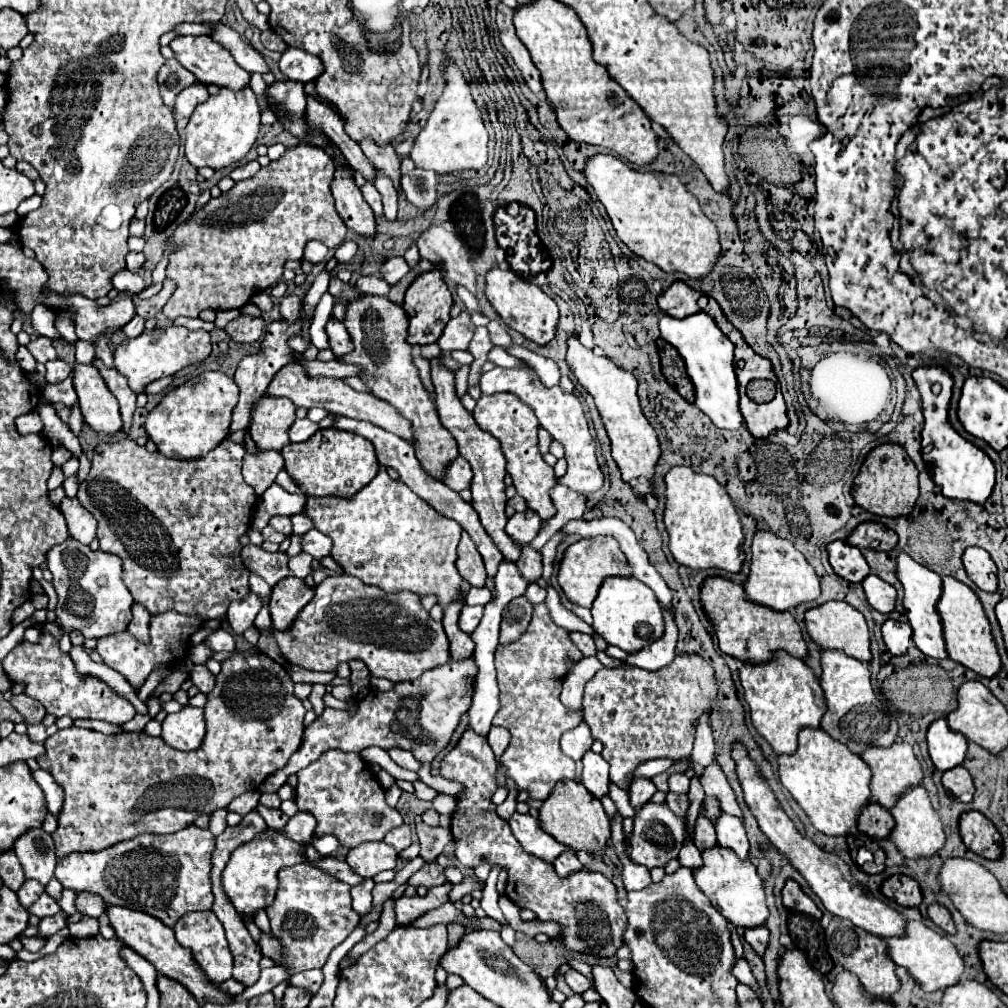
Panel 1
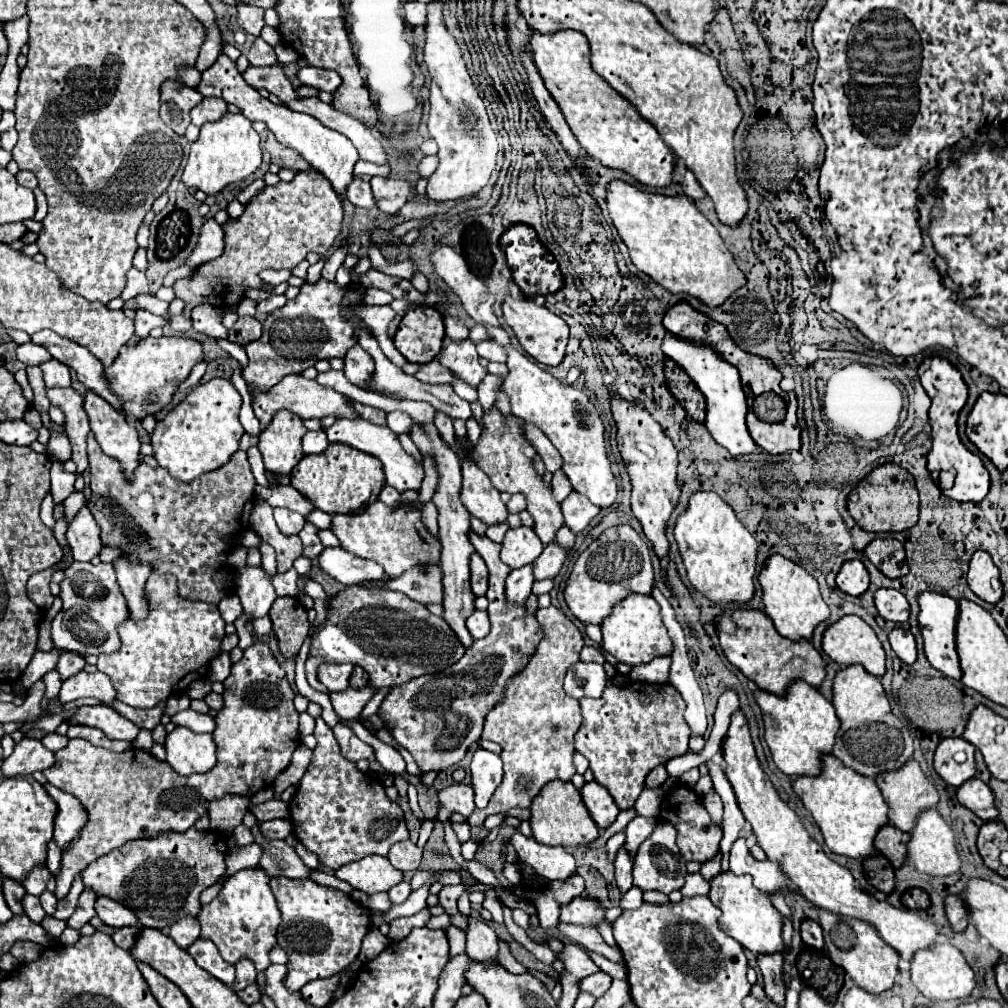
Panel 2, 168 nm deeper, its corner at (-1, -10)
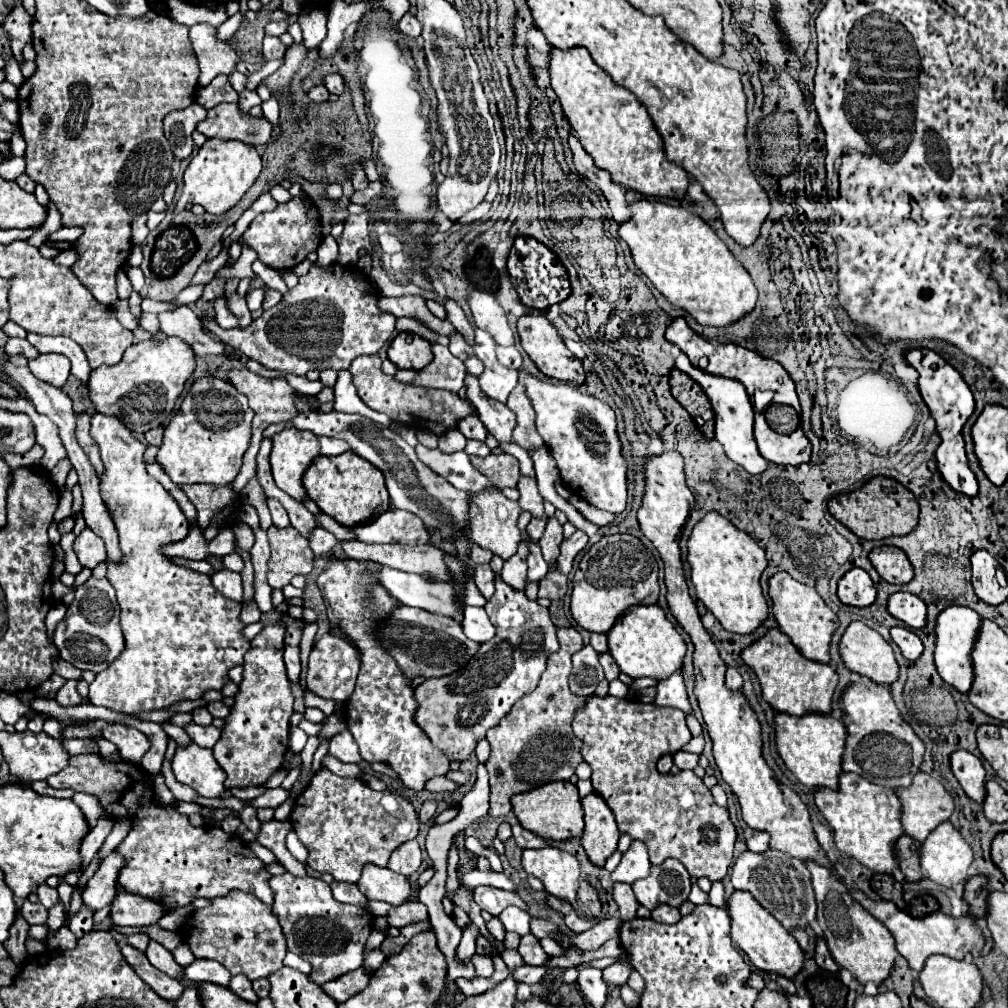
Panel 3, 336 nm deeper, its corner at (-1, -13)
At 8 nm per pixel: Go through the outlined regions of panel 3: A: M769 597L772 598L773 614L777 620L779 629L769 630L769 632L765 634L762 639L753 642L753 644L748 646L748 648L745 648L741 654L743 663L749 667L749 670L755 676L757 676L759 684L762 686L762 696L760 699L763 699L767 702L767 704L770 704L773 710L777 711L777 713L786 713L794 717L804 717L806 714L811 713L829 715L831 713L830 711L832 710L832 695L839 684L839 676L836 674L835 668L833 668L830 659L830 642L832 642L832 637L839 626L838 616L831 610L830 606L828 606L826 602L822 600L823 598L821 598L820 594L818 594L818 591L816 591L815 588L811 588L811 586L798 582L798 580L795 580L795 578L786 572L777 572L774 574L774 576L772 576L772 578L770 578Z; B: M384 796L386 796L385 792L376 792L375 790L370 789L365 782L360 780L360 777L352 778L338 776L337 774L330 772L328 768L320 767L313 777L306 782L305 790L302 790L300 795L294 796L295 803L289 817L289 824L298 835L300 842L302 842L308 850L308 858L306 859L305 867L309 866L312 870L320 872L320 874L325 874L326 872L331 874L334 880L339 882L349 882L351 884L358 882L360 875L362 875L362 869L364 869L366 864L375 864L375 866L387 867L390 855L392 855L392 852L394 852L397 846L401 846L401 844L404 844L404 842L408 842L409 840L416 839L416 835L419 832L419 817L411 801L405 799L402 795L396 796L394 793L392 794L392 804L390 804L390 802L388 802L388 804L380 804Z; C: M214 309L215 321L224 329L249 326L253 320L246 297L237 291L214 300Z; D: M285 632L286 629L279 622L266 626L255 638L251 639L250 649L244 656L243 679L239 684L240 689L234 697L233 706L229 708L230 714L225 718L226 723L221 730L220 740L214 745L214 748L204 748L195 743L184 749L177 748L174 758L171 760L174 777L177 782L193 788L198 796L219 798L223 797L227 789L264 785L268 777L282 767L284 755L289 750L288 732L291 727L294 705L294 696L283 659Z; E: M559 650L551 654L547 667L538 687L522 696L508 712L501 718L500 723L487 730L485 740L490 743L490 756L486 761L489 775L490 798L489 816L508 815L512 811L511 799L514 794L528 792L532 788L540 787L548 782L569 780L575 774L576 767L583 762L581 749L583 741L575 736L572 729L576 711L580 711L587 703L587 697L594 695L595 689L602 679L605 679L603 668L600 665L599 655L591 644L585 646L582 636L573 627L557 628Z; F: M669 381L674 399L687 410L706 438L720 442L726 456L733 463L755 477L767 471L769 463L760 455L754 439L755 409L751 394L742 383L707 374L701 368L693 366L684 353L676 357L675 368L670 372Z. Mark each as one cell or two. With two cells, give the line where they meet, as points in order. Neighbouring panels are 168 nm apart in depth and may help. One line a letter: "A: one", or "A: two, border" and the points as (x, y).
A: two, border (778, 629), (789, 637), (791, 643), (805, 657), (814, 661), (831, 664)
B: one
C: two, border (225, 296), (223, 300), (227, 308), (236, 317), (239, 326)
D: two, border (212, 749), (213, 758), (226, 774), (223, 781), (226, 789)
E: two, border (584, 644), (571, 656), (572, 667), (568, 677), (568, 687), (579, 696), (586, 697)
F: two, border (675, 367), (689, 375), (701, 387), (709, 400), (714, 416), (715, 438)

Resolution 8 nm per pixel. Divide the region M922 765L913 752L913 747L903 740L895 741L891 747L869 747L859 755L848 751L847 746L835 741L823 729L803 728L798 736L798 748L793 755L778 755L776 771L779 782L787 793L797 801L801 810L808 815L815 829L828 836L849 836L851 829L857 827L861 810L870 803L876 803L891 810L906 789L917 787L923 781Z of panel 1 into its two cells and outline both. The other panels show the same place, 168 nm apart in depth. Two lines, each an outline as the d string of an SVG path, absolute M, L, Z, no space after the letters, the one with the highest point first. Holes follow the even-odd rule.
M803 728L798 736L798 748L793 755L778 755L776 771L779 782L787 793L797 801L801 810L808 815L815 829L828 836L849 836L851 829L857 827L861 810L873 803L870 789L872 771L859 755L848 751L847 746L835 741L823 729Z
M903 740L895 741L891 747L869 747L860 756L872 771L870 789L873 803L881 805L884 809L891 810L897 800L904 795L906 789L917 787L923 781L924 771L922 765L913 752L913 747Z

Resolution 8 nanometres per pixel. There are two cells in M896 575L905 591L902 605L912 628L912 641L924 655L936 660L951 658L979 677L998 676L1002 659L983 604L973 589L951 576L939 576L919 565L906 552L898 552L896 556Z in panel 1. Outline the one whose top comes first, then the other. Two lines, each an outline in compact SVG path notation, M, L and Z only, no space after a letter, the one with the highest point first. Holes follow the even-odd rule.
M898 552L898 556L896 556L896 575L905 591L902 605L904 605L909 625L912 628L912 641L927 657L936 660L947 659L948 654L944 643L943 624L940 622L938 610L936 610L936 604L938 604L943 592L942 576L934 573L931 569L927 569L927 567L923 567L923 565L919 565L906 552Z
M942 576L942 581L943 592L936 604L936 610L938 610L940 622L943 624L944 643L948 658L963 667L968 667L979 677L992 679L998 676L1002 669L1002 659L991 633L990 621L979 597L968 585L951 576Z

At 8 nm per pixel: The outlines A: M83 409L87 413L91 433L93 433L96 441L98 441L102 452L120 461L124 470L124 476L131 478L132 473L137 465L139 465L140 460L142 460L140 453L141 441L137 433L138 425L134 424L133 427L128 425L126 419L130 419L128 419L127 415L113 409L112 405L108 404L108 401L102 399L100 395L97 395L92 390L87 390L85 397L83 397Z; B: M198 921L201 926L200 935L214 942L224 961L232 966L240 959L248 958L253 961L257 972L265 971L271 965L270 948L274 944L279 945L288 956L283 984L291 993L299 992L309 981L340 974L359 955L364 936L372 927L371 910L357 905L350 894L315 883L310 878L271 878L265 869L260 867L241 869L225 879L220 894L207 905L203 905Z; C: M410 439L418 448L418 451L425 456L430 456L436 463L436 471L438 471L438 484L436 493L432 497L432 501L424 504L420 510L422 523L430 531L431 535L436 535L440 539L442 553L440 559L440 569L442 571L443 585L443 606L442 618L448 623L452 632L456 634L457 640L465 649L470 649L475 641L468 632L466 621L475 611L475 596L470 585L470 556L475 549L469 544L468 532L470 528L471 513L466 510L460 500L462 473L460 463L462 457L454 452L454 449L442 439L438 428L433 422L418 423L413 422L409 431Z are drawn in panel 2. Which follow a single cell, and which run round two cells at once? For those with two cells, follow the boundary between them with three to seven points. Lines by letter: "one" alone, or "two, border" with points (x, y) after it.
A: one
B: two, border (271, 878), (269, 886), (280, 912), (280, 921), (275, 932), (277, 943)
C: two, border (431, 501), (437, 510), (437, 535)

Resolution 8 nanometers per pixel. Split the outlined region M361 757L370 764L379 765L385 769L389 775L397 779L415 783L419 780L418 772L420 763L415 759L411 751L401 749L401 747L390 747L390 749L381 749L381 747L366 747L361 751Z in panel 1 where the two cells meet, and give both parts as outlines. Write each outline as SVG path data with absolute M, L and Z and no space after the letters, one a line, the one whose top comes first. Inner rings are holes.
M366 747L361 751L361 757L370 764L379 765L382 769L385 769L389 775L397 779L403 779L409 781L409 783L415 783L419 780L418 772L412 770L411 767L399 767L391 757L389 757L387 750L381 749L381 747Z
M390 747L387 749L387 753L399 767L411 767L412 770L419 770L420 763L411 751L406 751L401 747Z

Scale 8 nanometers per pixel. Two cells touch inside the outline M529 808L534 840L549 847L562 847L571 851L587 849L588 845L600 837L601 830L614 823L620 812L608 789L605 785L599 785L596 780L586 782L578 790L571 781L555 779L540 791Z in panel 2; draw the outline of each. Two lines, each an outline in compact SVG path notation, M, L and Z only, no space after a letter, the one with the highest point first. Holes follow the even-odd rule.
M561 779L551 781L540 791L529 808L532 836L538 843L573 851L587 849L588 845L600 837L600 827L592 820L590 812L582 801L580 791L571 781Z
M593 780L590 783L586 782L579 791L592 820L596 822L596 825L601 830L608 828L614 823L620 809L616 806L612 795L610 795L605 785L599 785L596 780Z

